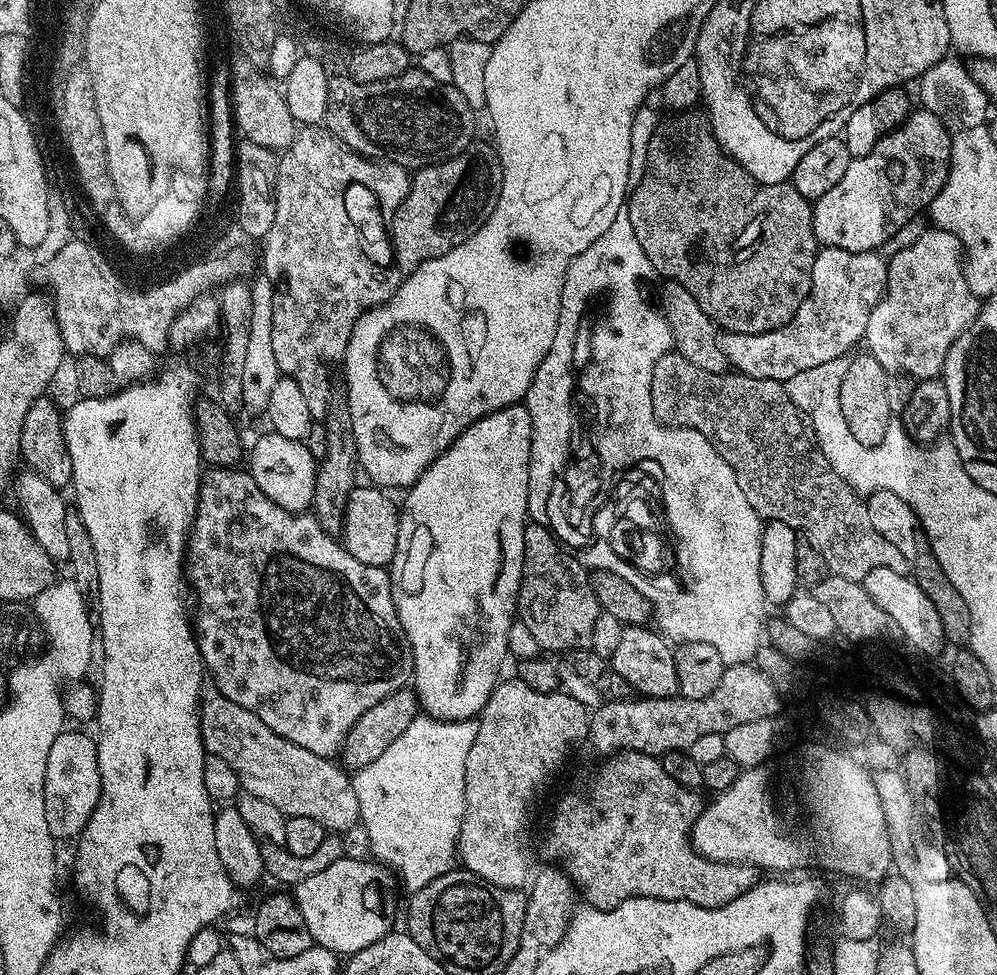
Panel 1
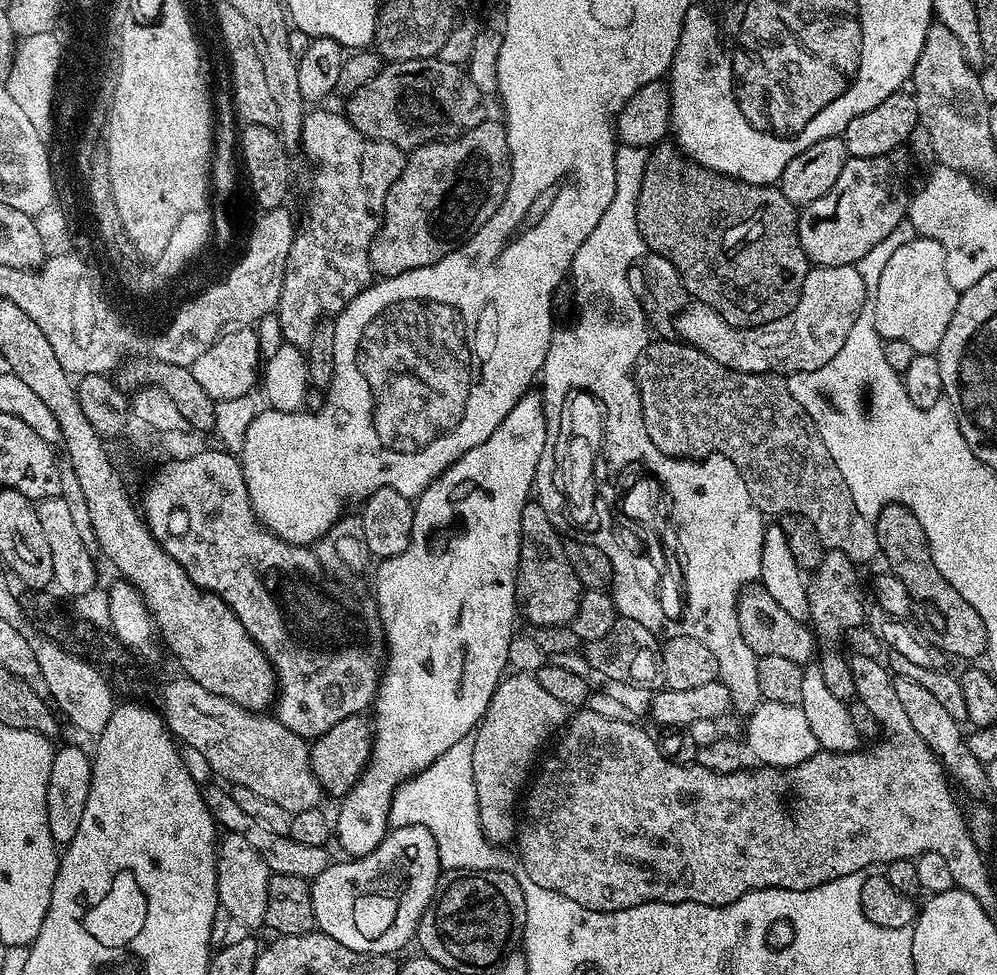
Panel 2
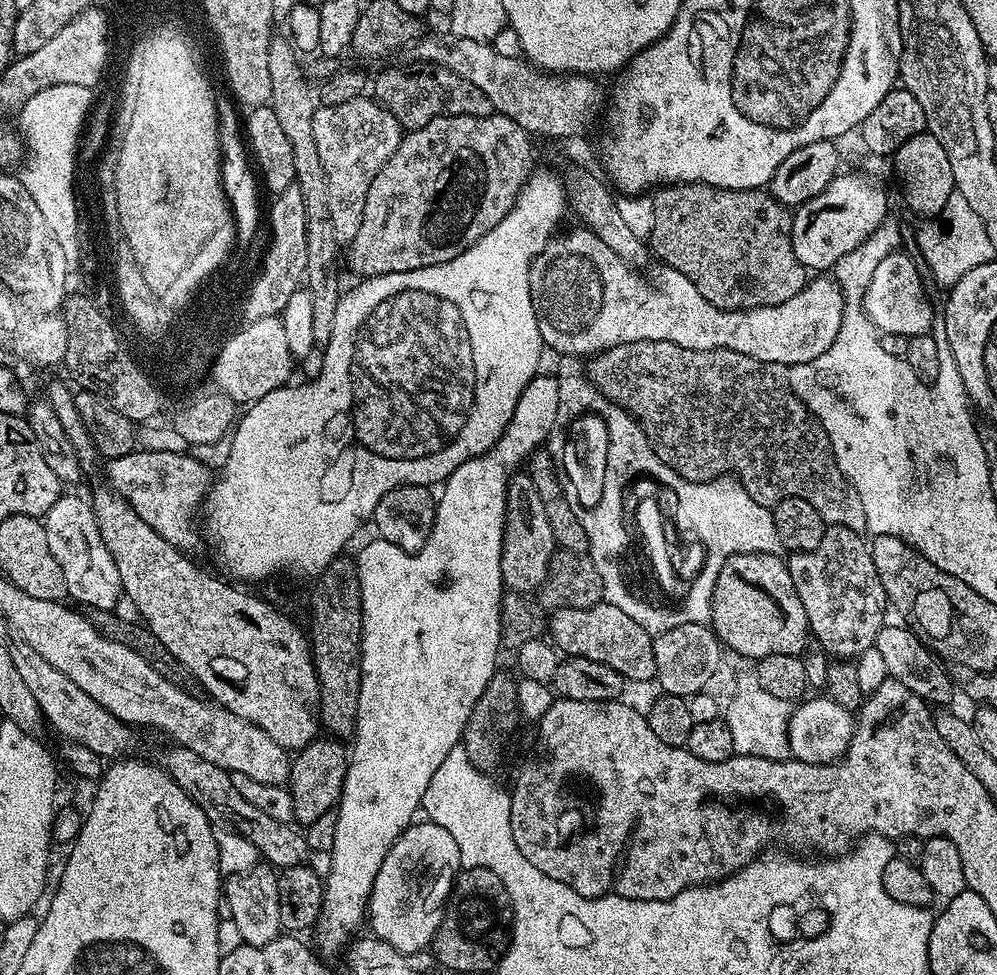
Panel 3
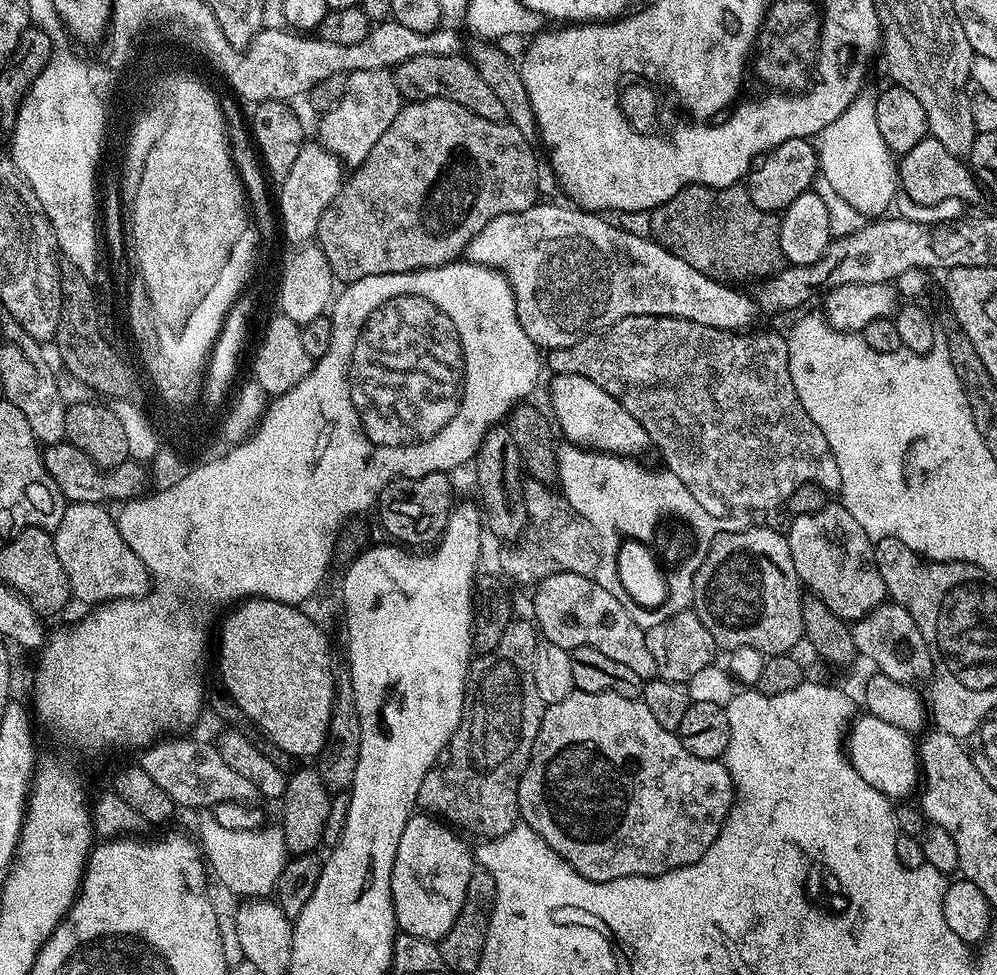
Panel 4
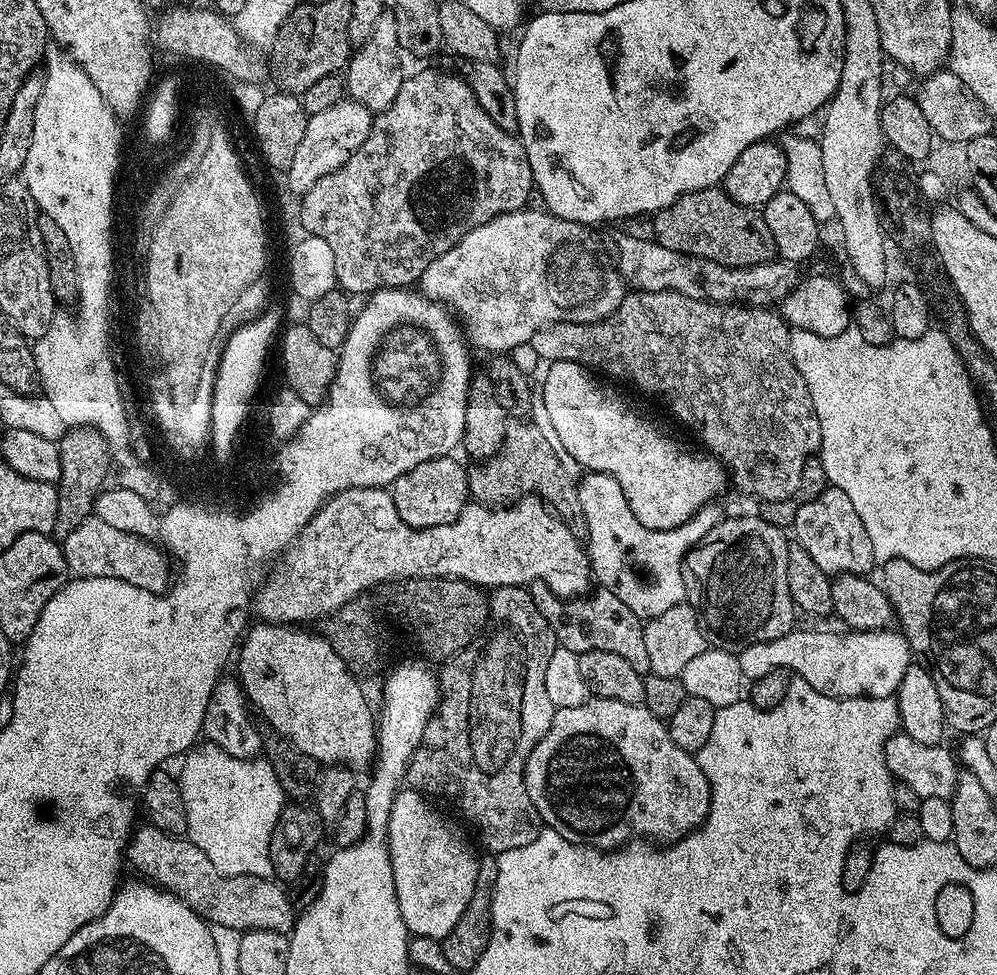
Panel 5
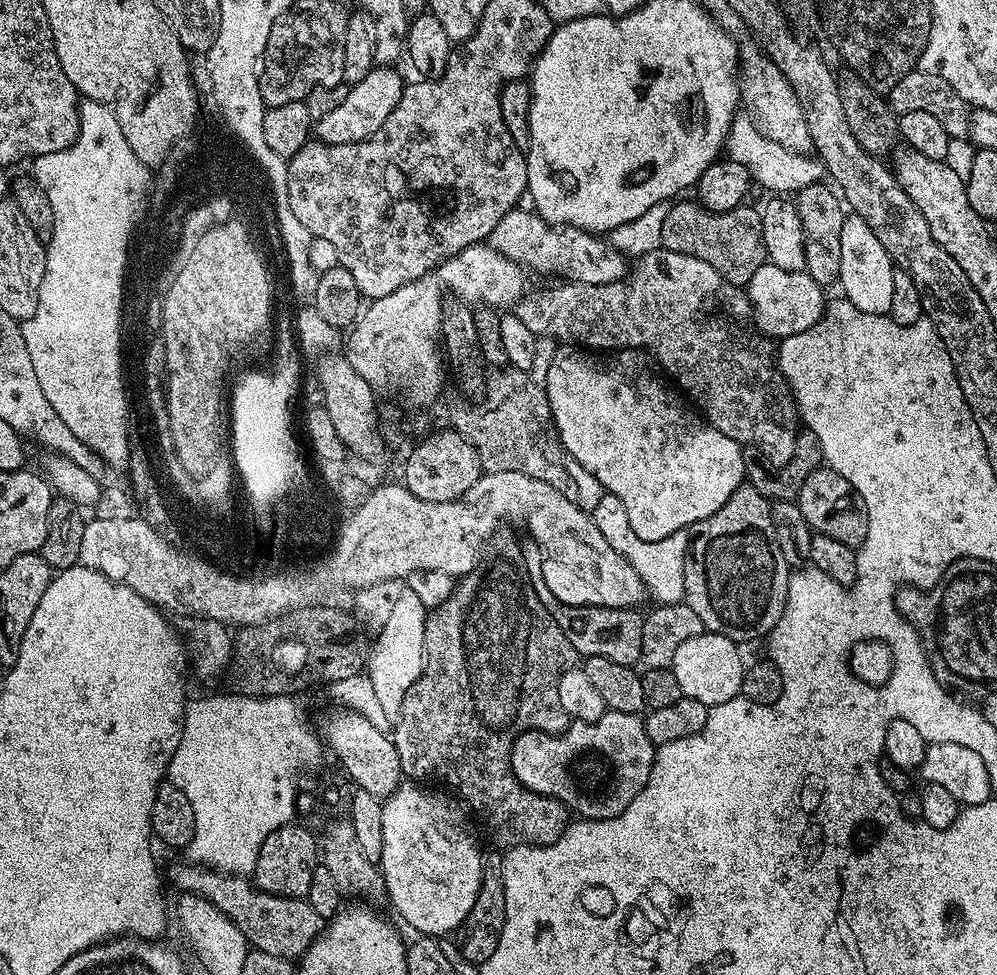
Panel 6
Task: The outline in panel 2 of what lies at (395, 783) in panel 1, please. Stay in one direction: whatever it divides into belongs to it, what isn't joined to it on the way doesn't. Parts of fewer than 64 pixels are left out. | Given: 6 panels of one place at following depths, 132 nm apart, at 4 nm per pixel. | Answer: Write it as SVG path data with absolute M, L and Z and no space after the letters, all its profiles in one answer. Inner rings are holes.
M474 735L460 736L458 742L450 746L428 768L422 768L415 776L405 779L404 783L397 787L388 805L388 819L392 828L410 826L426 826L430 834L434 834L438 854L446 858L446 864L452 870L468 870L473 866L495 868L502 872L512 872L517 867L518 860L503 847L497 846L484 834L484 828L480 824L480 807L476 801L476 783L472 773L474 762Z

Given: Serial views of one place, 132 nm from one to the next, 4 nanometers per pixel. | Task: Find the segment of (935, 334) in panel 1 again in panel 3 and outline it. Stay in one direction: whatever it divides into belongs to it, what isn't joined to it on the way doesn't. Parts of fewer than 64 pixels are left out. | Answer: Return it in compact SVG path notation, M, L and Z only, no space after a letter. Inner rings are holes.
M897 250L882 259L874 278L870 281L869 289L864 296L864 312L874 322L874 326L881 333L889 332L892 336L907 338L910 336L927 336L933 331L932 325L932 304L924 293L924 280L917 261L904 253L904 250Z

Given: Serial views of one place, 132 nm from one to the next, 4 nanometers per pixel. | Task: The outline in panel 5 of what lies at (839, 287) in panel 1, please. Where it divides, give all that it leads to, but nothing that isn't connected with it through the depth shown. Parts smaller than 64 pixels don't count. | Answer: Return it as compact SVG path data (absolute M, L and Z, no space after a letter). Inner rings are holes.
M528 206L518 212L507 212L501 216L495 216L490 222L470 230L470 234L466 234L454 246L450 246L450 250L446 250L446 254L442 254L442 258L434 258L434 262L430 262L430 266L426 266L426 270L420 275L418 281L419 291L429 300L434 300L436 303L451 309L458 317L459 323L469 333L471 333L470 331L484 332L484 348L488 354L511 353L512 348L527 345L538 330L548 327L549 324L565 324L566 322L593 324L599 320L605 320L624 301L626 295L624 280L611 263L604 264L603 258L596 253L596 244L592 241L591 234L588 233L591 231L585 225L563 220L552 212L541 210L539 207L537 207L538 209L532 207Z

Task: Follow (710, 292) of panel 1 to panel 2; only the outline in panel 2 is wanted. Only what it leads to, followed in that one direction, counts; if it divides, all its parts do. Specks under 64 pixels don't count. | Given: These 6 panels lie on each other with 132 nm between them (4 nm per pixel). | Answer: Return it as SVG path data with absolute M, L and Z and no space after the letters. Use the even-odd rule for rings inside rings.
M661 142L648 152L646 170L642 174L642 190L638 190L638 206L636 207L636 217L638 218L638 230L644 239L645 249L649 253L666 258L678 270L682 278L684 288L693 301L710 306L730 326L739 328L757 328L763 324L769 324L772 320L786 318L794 306L798 306L798 298L802 294L802 282L806 282L806 274L810 267L807 254L802 250L802 242L798 238L798 208L780 193L779 187L771 184L747 184L737 180L735 176L723 176L709 168L703 168L701 164L695 164L689 160L675 143Z

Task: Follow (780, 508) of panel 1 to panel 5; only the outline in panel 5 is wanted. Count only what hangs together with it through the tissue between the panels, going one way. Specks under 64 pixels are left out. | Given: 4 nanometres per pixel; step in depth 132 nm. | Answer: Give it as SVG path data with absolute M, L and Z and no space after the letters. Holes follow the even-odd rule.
M632 290L625 295L624 301L605 320L599 320L593 324L575 324L574 322L549 324L548 327L538 330L534 334L534 338L530 341L530 348L531 351L533 348L544 359L544 362L554 360L578 362L583 364L585 368L595 370L597 373L605 372L605 374L600 373L605 377L613 376L613 378L608 377L613 381L625 380L626 383L633 384L638 391L664 400L665 406L705 444L703 447L727 468L734 488L736 484L738 491L745 492L748 496L757 496L757 501L763 502L766 500L790 498L794 494L794 490L798 490L798 486L802 482L802 470L806 466L806 462L813 459L820 451L818 414L814 410L814 402L808 393L806 378L802 378L802 374L798 374L798 370L792 361L792 355L790 354L790 326L784 321L784 317L780 315L779 311L773 310L771 307L751 308L739 304L712 304L709 300L690 298L686 294L671 290L665 292Z

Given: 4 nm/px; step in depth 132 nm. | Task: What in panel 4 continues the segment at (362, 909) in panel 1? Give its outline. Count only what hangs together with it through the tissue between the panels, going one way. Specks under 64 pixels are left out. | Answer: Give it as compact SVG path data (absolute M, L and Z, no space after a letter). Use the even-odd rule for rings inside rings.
M413 814L404 823L402 838L396 841L394 870L390 874L390 902L401 933L438 942L454 926L454 918L458 918L462 902L466 902L474 852L463 835L455 836L451 831L455 832L431 814Z

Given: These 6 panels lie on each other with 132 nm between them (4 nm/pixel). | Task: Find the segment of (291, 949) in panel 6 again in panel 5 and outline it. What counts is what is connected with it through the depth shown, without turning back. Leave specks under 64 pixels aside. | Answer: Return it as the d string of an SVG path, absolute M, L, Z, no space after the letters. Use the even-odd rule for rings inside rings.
M149 824L139 825L129 837L125 848L125 859L130 866L132 864L144 874L145 879L178 897L211 925L227 926L241 933L248 932L250 929L260 929L288 934L295 924L296 910L289 902L287 891L282 890L280 888L282 886L277 881L258 875L224 875L212 866L206 854L187 837L168 835L165 831Z

